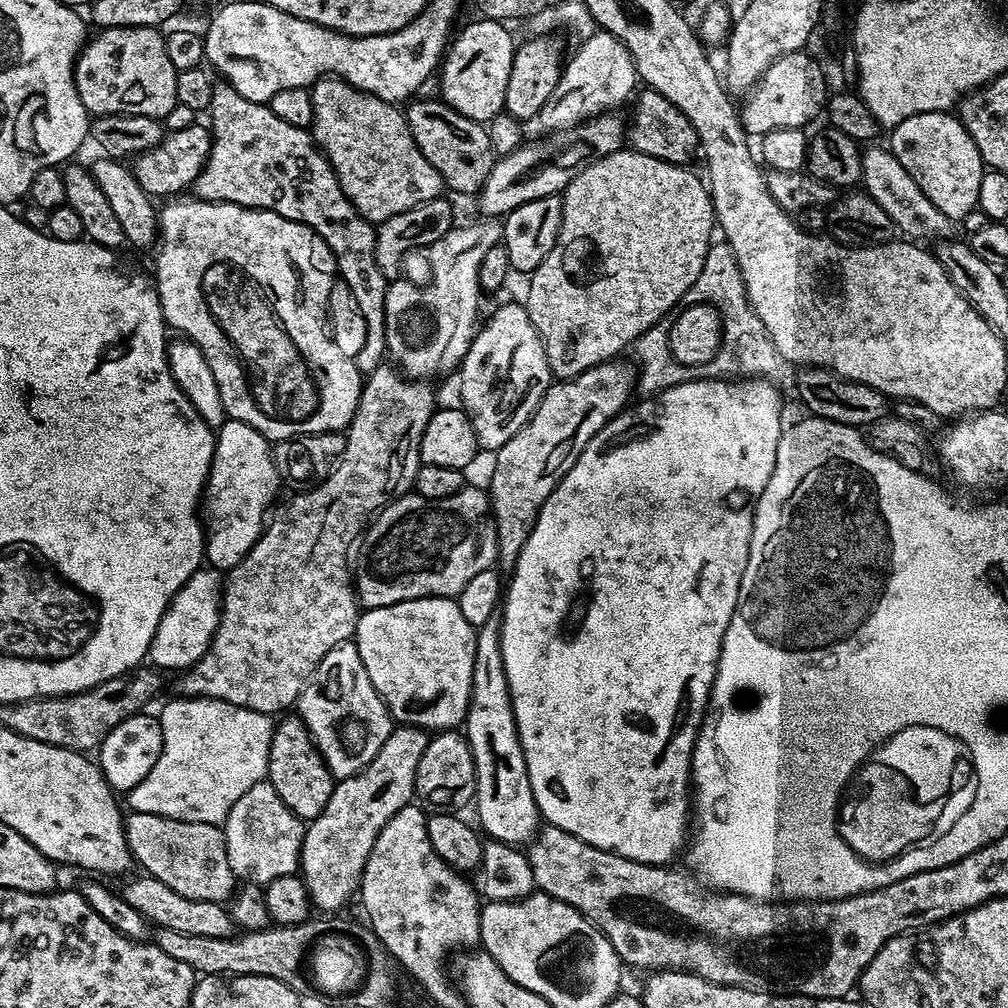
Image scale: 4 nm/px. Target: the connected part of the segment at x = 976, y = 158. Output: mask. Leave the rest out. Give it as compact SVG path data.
M951 111L914 114L914 118L906 118L906 122L891 129L890 136L892 155L906 166L906 174L918 182L922 194L926 194L949 220L963 222L966 214L977 208L978 186L986 165L959 115Z

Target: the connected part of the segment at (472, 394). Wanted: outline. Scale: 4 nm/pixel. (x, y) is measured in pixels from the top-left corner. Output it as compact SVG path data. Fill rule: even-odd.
M523 303L504 304L485 324L483 321L479 325L470 350L460 361L459 376L461 400L459 403L474 426L477 445L481 449L495 450L506 442L510 442L510 438L514 438L514 434L518 434L521 426L531 418L532 411L538 406L538 402L544 397L548 387L554 383L540 335L534 330L528 317L527 307Z

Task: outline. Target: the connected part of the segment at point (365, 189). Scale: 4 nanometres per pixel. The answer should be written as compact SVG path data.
M335 78L317 80L310 91L314 102L314 122L310 129L312 138L316 141L317 149L330 162L346 198L350 198L359 216L379 226L394 218L394 214L402 214L414 206L435 200L445 191L444 180L415 144L405 113L397 105L388 104L382 98Z

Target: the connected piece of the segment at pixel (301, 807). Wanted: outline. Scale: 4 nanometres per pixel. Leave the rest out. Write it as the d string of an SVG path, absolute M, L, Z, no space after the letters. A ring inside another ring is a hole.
M297 727L296 733L279 733L270 746L267 779L278 788L278 798L290 806L295 816L305 822L311 822L322 814L326 802L330 802L330 794L334 787L334 777L328 771L328 764L323 756L316 751L308 734L308 729Z

